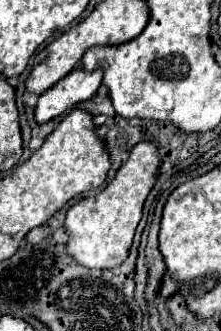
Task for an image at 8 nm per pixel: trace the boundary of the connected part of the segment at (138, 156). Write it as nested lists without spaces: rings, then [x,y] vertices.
[[[139,142],[105,190],[97,196],[79,200],[69,208],[65,218],[65,230],[71,234],[67,250],[79,264],[87,268],[115,268],[127,258],[135,228],[143,214],[143,204],[159,176],[159,166],[161,154],[157,142]]]

